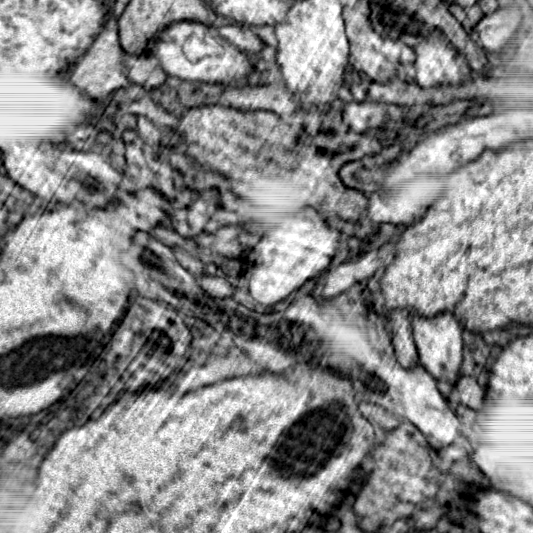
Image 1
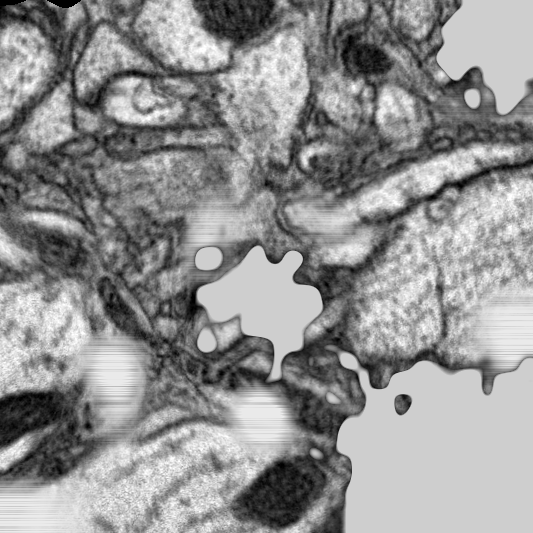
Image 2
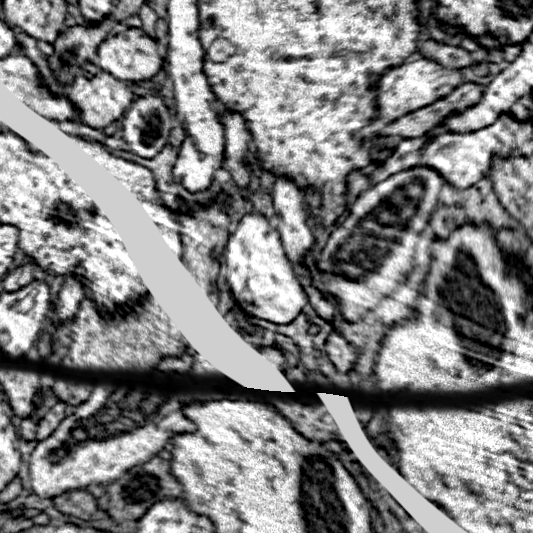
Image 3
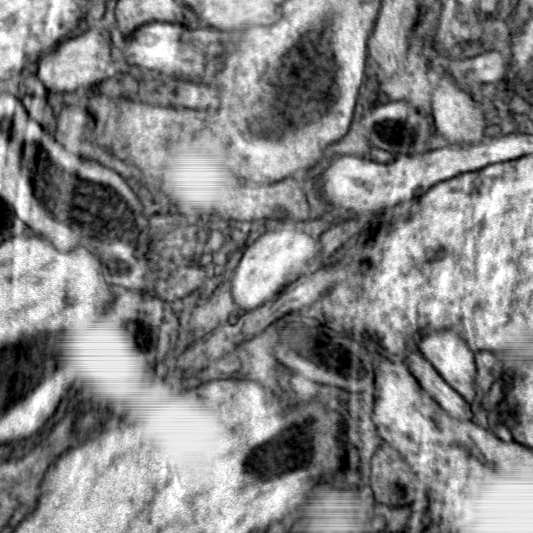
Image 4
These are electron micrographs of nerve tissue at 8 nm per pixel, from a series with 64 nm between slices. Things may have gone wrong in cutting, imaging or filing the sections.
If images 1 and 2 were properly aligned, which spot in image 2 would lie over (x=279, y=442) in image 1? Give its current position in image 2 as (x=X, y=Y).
(x=257, y=486)

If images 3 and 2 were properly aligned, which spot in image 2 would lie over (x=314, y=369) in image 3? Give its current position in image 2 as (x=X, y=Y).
(x=161, y=373)

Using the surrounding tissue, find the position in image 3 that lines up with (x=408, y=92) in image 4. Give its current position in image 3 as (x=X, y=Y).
(x=113, y=98)

